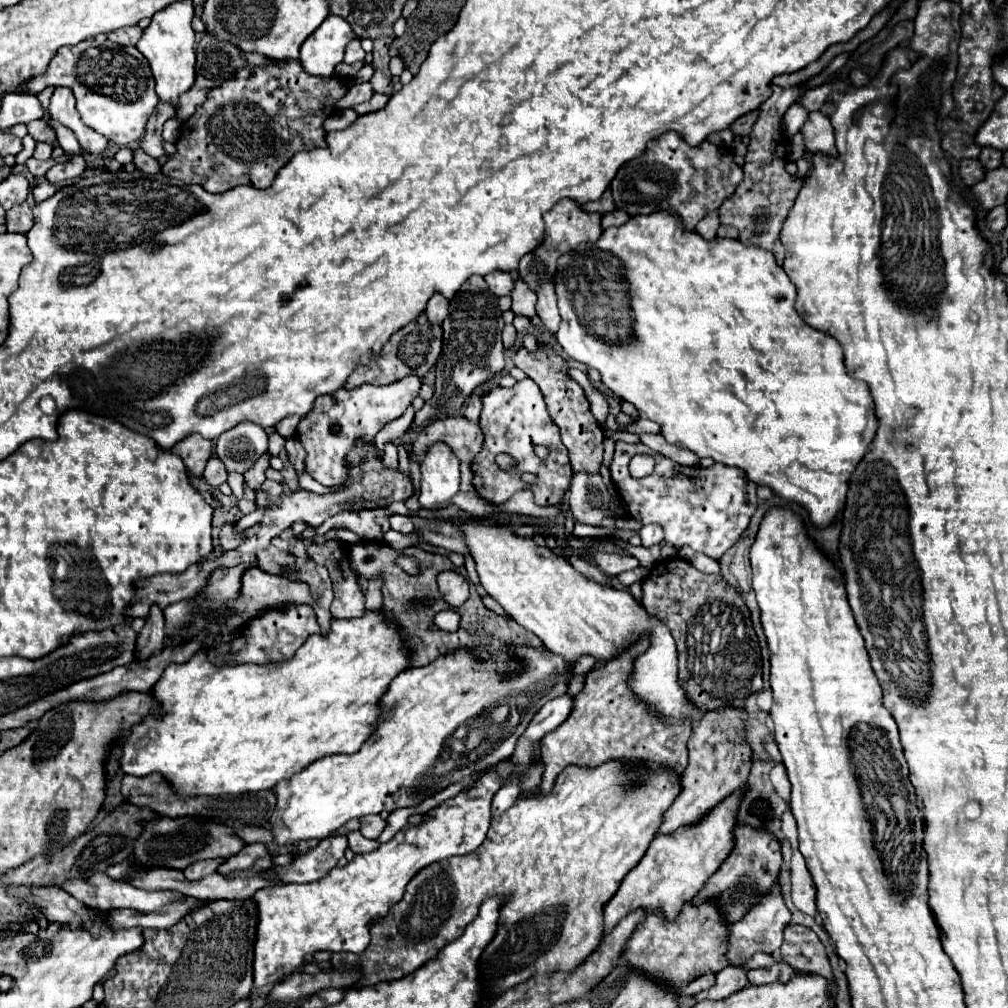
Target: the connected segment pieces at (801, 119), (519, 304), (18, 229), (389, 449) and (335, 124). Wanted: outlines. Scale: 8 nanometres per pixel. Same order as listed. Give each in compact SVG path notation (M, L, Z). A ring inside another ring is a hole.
M792 105L788 113L783 117L784 130L790 138L795 135L805 121L808 119L809 112L802 105Z
M516 279L512 289L512 313L532 319L536 315L536 293L526 287L524 281Z
M22 203L18 207L12 207L10 211L6 211L6 227L8 233L28 233L32 225L32 209L28 207L28 203Z
M392 443L386 444L386 449L384 449L384 457L382 457L382 463L386 469L392 469L396 471L398 469L398 449L392 445Z
M342 109L342 111L334 113L332 117L328 117L328 119L324 121L324 131L344 129L344 127L348 127L356 117L358 117L358 113L356 113L354 109Z

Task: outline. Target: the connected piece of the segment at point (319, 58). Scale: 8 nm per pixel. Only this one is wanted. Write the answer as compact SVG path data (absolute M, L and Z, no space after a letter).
M328 15L300 47L300 63L304 71L310 75L330 77L354 37L354 31L342 17Z

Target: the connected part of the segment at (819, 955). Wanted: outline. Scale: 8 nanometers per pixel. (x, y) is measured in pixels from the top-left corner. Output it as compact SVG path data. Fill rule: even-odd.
M788 925L784 929L784 943L780 947L780 959L788 963L796 973L812 973L828 979L830 1003L836 1001L836 981L826 955L824 943L818 935L804 925Z

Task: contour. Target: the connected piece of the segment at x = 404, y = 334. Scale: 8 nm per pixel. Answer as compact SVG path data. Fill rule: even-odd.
M422 313L422 317L414 319L410 325L406 325L398 333L394 333L390 337L390 341L382 347L382 353L370 365L354 369L354 373L348 377L346 387L358 387L362 383L390 385L394 381L404 379L406 375L426 377L426 373L436 365L440 349L442 349L442 327L440 325L428 325L426 315Z

